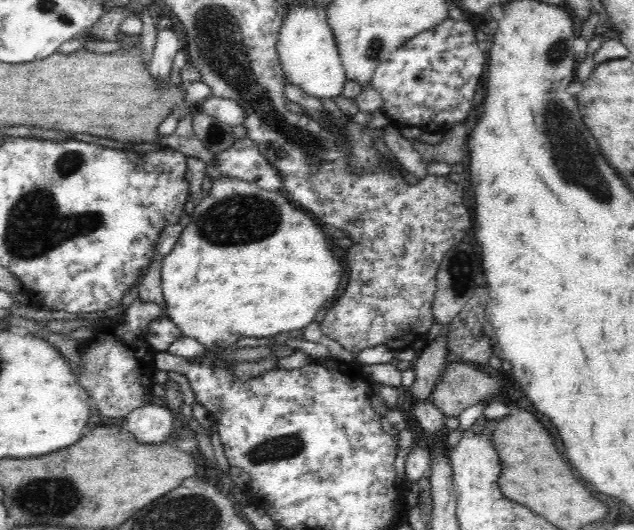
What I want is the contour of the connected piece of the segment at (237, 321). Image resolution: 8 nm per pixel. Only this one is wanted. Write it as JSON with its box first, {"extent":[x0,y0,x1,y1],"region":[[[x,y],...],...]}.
{"extent":[161,178,344,355],"region":[[[220,178],[214,179],[210,191],[196,204],[193,215],[189,224],[183,228],[180,240],[177,240],[173,249],[167,254],[162,261],[161,284],[163,296],[165,300],[165,308],[167,308],[167,317],[177,330],[180,330],[182,336],[195,338],[195,340],[204,346],[206,351],[213,352],[217,355],[224,349],[229,349],[236,345],[236,340],[242,336],[250,336],[250,338],[269,337],[279,332],[290,332],[291,330],[300,330],[308,326],[318,310],[338,294],[338,286],[340,286],[340,278],[344,276],[344,268],[340,268],[338,260],[334,258],[324,232],[320,230],[320,226],[308,218],[302,210],[292,208],[292,204],[288,201],[280,191],[272,191],[260,188],[254,183],[246,183],[240,179]]]}

